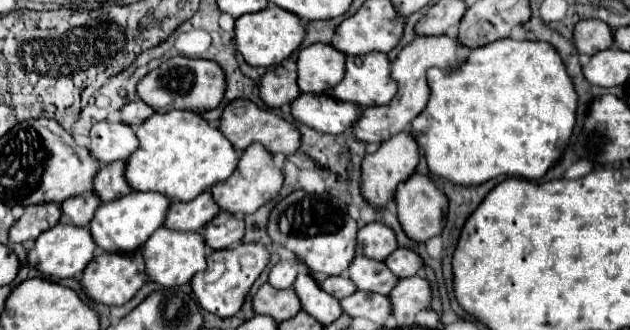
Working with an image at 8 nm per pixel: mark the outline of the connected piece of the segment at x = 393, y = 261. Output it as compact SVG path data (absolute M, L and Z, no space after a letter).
M396 249L388 259L386 259L386 267L396 275L396 277L412 277L418 273L418 269L422 267L422 259L408 249Z

